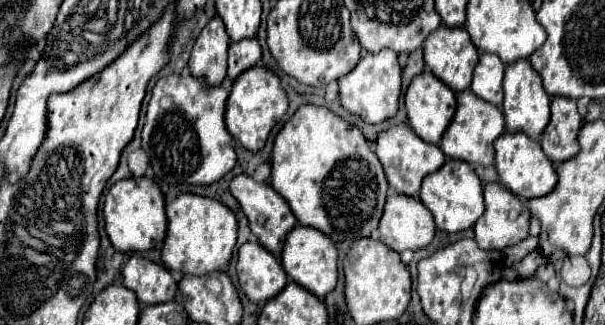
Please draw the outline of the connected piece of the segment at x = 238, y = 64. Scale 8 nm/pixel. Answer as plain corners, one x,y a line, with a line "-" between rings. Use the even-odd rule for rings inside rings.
254,37
244,41
232,41
228,49
228,79
234,81
242,71
260,63
260,45

